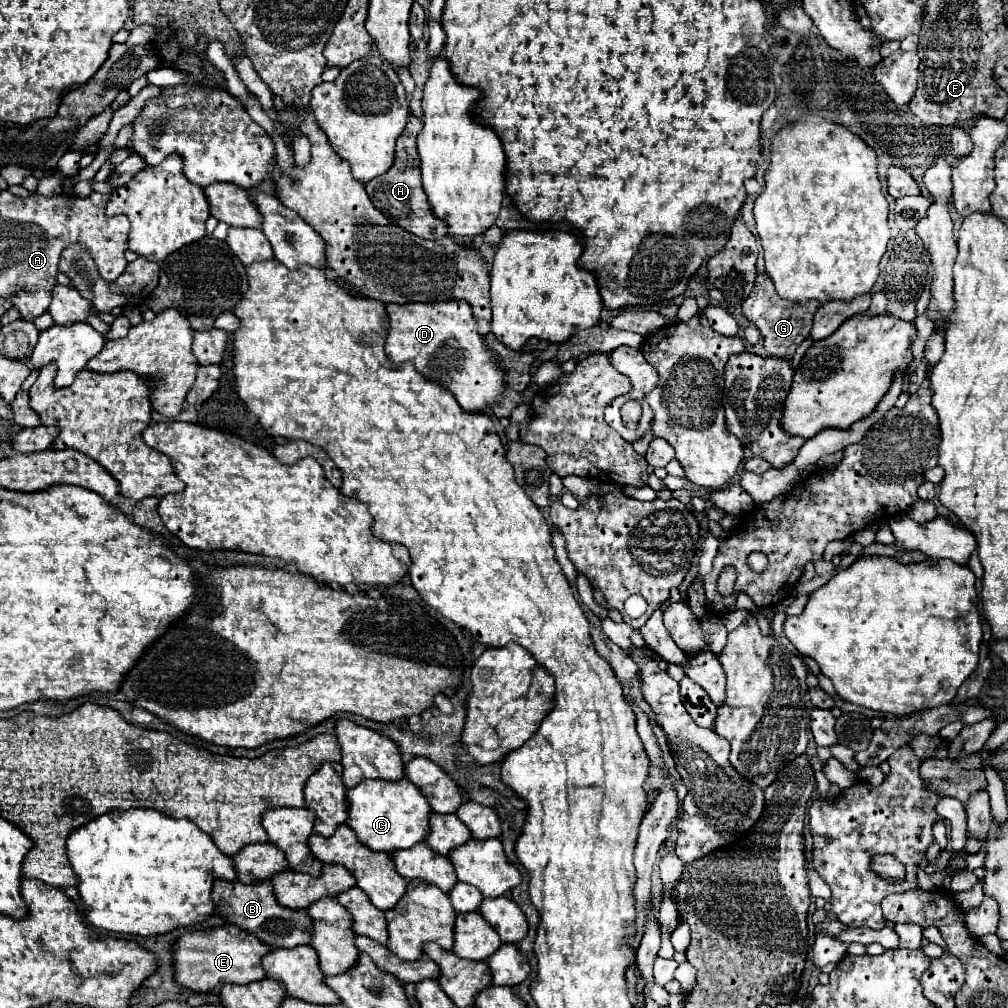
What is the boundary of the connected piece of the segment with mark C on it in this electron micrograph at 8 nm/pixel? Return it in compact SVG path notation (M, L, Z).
M407 778L401 780L365 780L347 790L347 820L345 824L355 830L359 842L377 852L393 852L399 848L411 848L423 842L429 828L431 806L419 792L419 788Z

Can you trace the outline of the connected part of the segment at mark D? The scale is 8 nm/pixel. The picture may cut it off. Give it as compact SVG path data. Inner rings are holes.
M451 300L451 302L429 302L429 304L389 304L387 314L389 314L389 336L385 340L385 352L391 362L395 364L411 362L419 370L419 374L423 374L427 380L433 380L443 388L451 390L459 406L469 414L485 412L505 396L507 390L505 370L499 368L499 360L495 352L485 344L483 336L477 332L477 322L467 302Z

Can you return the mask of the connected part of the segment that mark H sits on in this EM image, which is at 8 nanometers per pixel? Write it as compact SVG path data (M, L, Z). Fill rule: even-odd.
M409 116L409 122L407 122L405 130L397 138L397 144L395 144L395 162L393 162L393 166L383 176L377 176L377 178L369 180L365 184L365 188L367 188L367 194L369 194L371 202L393 224L405 228L407 232L411 232L411 234L415 234L419 238L425 238L425 240L441 240L443 236L449 236L447 224L431 214L431 210L429 210L431 206L427 202L425 190L421 186L421 170L419 170L417 148L415 148L415 140L417 140L421 128L423 128L423 122L417 116Z

